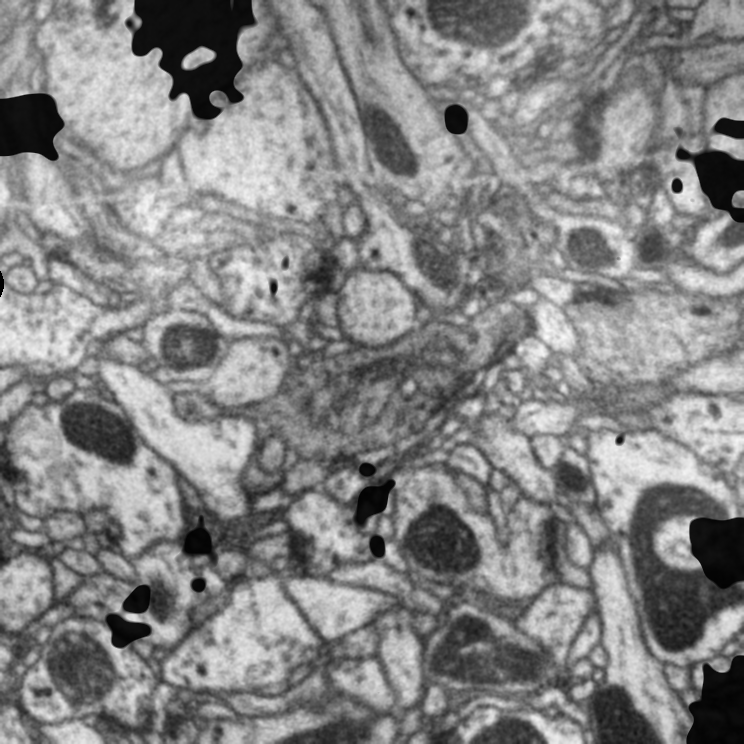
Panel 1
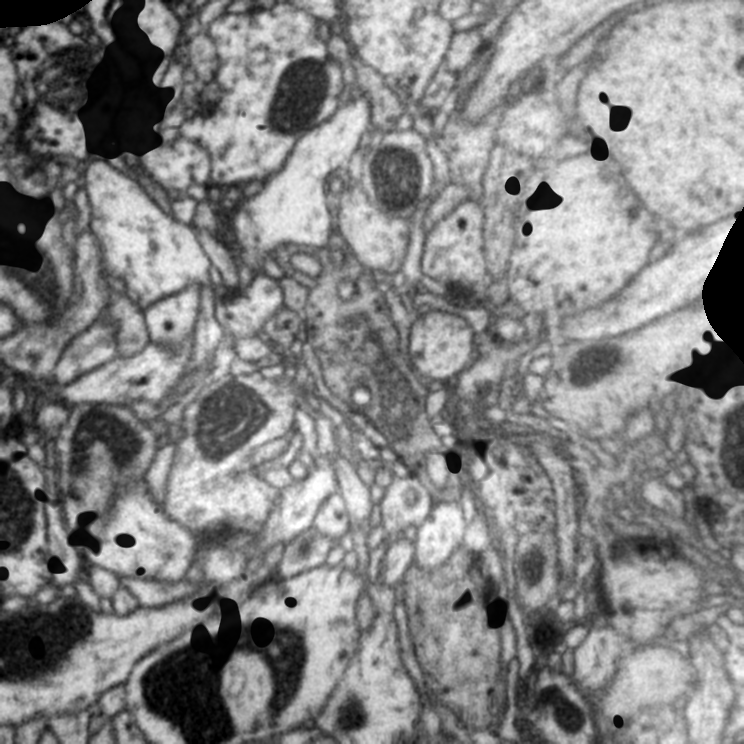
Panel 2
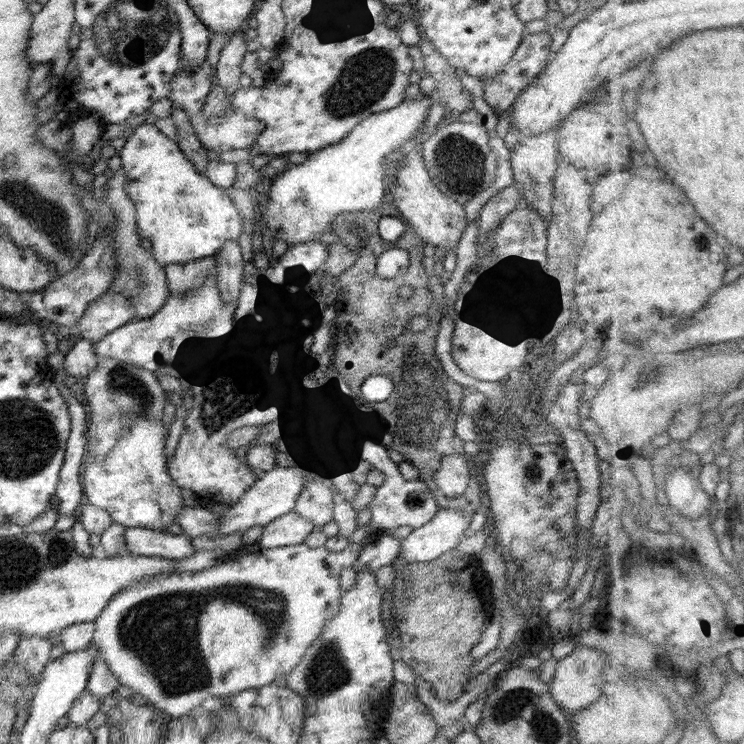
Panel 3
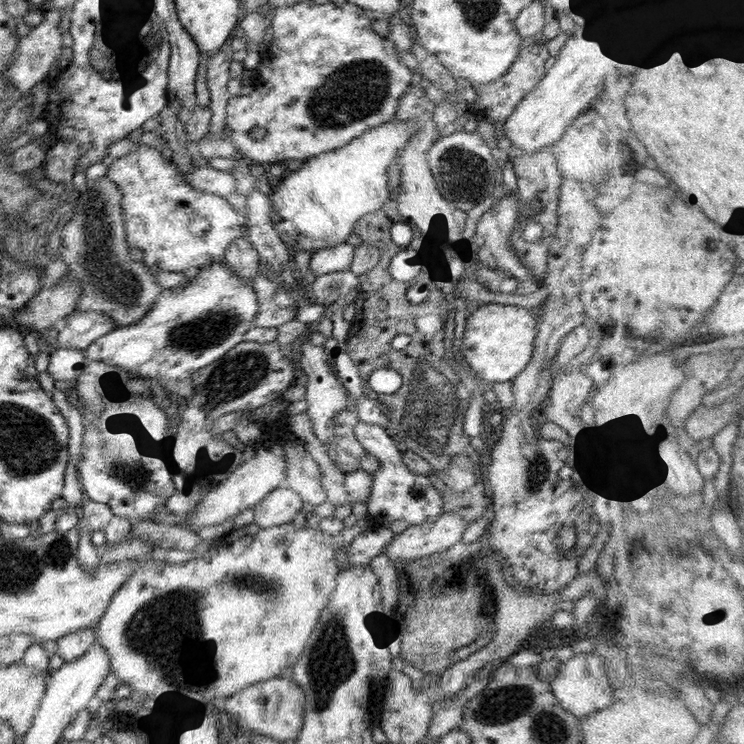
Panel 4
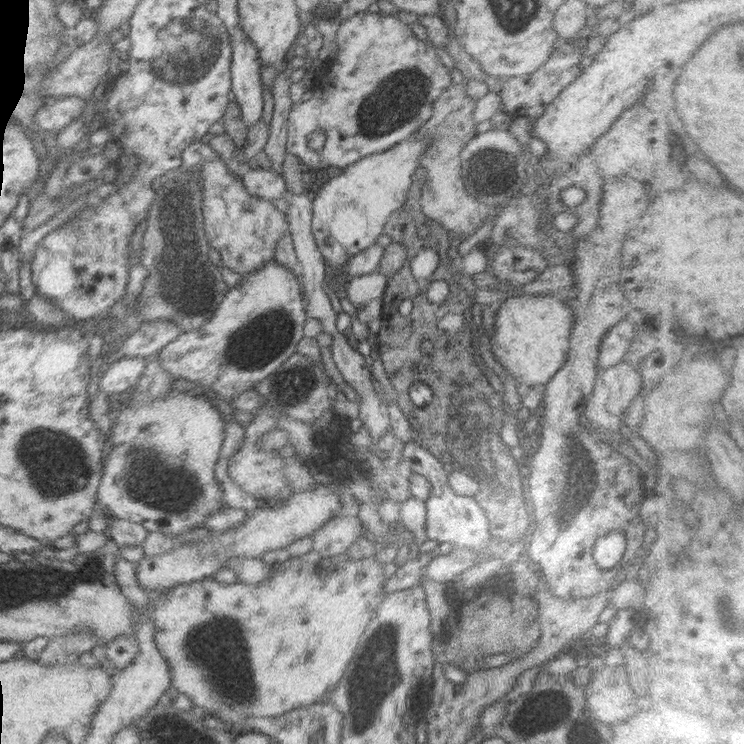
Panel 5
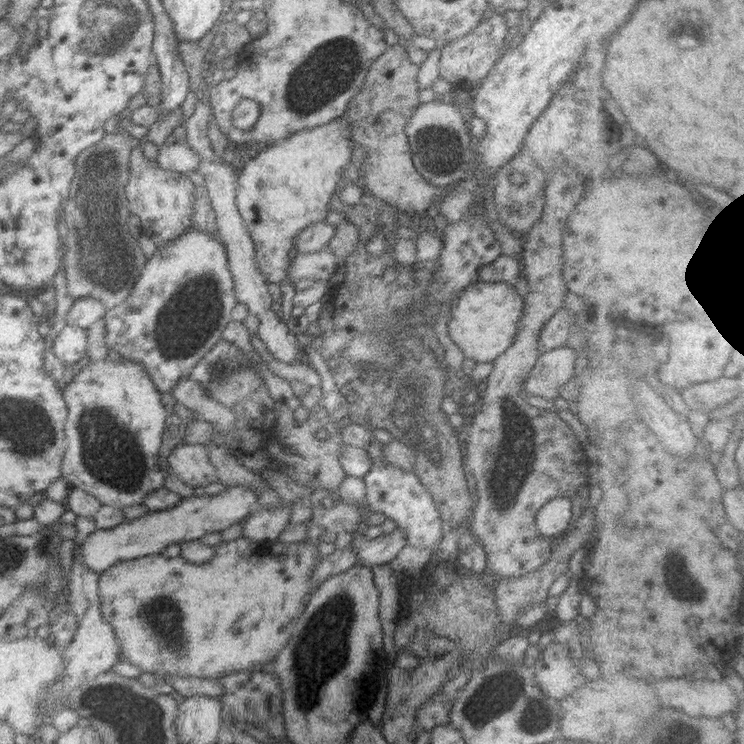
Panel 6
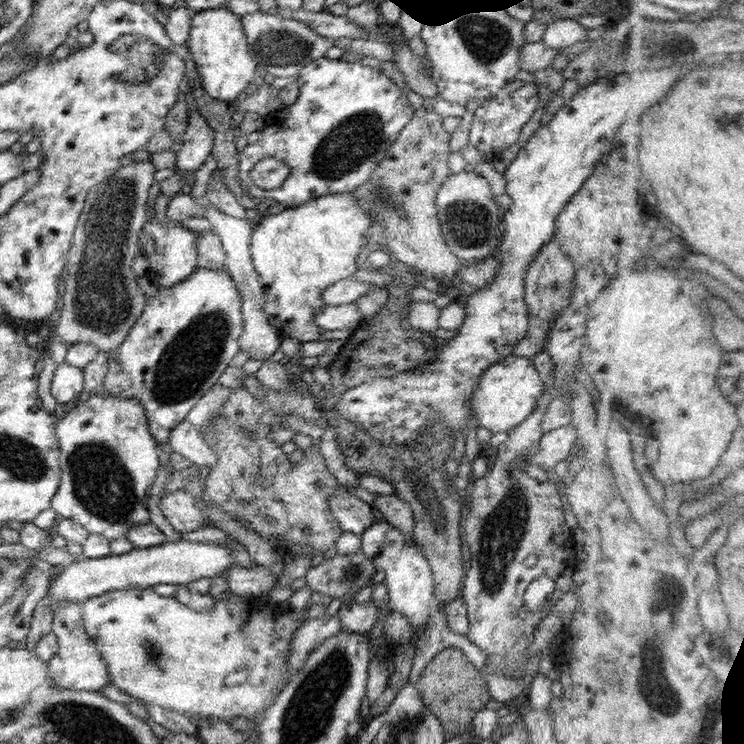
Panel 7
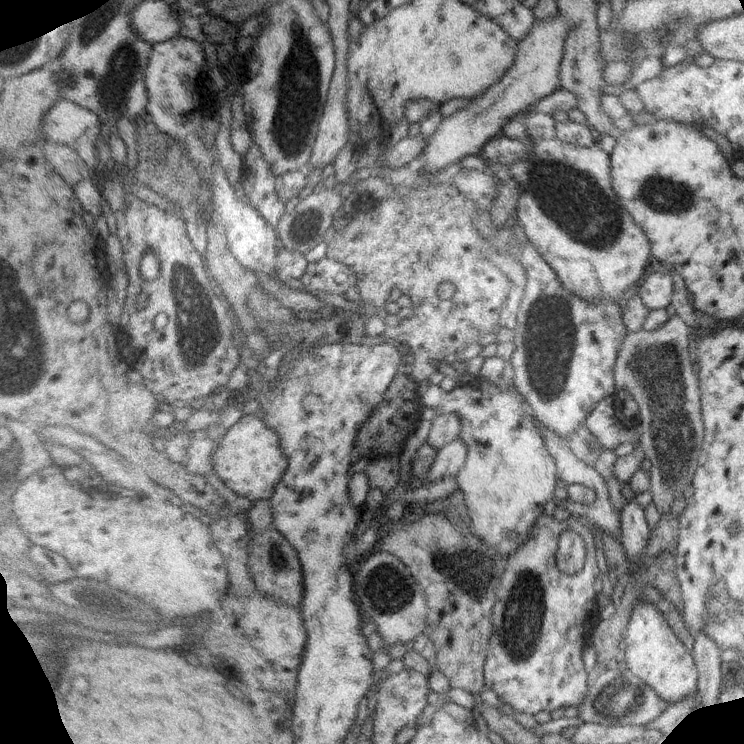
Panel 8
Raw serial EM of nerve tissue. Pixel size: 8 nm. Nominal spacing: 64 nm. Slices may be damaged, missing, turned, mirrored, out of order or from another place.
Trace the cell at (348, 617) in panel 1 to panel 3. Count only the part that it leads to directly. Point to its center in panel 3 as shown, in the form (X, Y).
(182, 277)

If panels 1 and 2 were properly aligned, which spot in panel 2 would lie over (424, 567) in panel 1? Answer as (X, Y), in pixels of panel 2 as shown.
(203, 403)

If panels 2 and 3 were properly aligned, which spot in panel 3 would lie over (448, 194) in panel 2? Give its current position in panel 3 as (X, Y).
(512, 187)

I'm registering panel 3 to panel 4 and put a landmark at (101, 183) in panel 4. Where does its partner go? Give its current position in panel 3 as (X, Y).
(116, 167)

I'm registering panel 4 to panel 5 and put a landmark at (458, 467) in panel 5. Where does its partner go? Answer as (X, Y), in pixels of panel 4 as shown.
(413, 448)

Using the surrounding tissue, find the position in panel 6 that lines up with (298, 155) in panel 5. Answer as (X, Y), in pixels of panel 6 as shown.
(223, 129)

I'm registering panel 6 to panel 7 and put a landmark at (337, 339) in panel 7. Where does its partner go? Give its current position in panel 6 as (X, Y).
(322, 286)

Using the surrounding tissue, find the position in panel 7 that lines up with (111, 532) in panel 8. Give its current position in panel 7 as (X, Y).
(663, 383)

